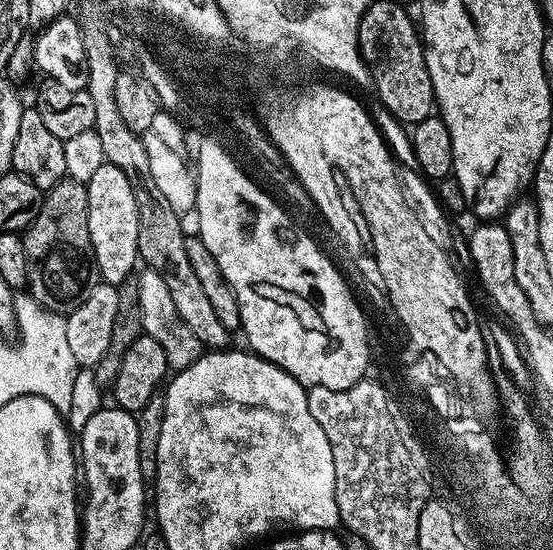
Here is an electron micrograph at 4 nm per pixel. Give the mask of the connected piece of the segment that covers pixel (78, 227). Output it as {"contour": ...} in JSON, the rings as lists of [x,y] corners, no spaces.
{"contour":[[[64,178],[46,192],[38,217],[22,235],[28,262],[27,294],[39,307],[59,315],[78,309],[90,289],[101,282],[88,228],[88,188],[83,183]]]}

